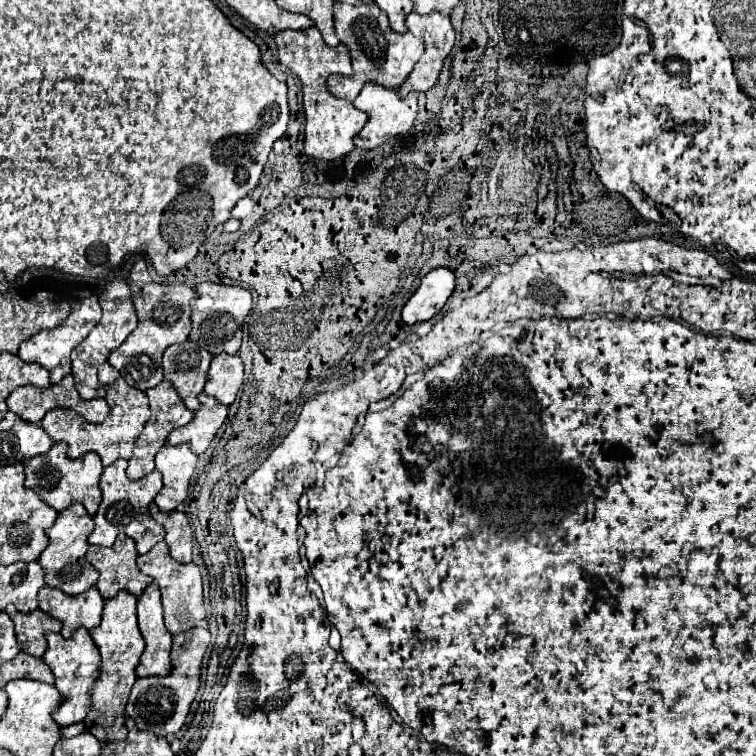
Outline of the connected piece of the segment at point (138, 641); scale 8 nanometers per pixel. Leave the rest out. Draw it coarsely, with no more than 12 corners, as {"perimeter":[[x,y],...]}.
{"perimeter":[[127,591],[91,631],[103,663],[87,731],[127,735],[125,705],[145,649]]}

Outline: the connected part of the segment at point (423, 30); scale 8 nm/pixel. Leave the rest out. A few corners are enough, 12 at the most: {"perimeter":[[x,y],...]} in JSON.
{"perimeter":[[447,15],[407,17],[425,53],[399,87],[399,97],[431,89],[455,45]]}

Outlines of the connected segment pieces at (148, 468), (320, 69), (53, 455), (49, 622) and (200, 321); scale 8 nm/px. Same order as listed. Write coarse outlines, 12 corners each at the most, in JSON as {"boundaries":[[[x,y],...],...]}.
{"boundaries":[[[169,381],[147,389],[151,419],[135,441],[127,477],[155,469],[167,435],[193,413]],[[321,33],[275,35],[279,63],[303,83],[307,157],[337,161],[369,115],[329,93],[351,75],[343,43]],[[65,443],[29,459],[25,487],[55,511],[101,503],[97,453],[69,459]],[[41,609],[5,611],[15,623],[21,651],[43,657],[45,633],[59,633],[61,621]],[[195,287],[189,339],[237,355],[253,307],[243,287]]]}

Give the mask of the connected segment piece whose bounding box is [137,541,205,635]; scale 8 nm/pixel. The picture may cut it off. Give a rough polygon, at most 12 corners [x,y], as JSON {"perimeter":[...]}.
{"perimeter":[[157,543],[137,567],[161,589],[165,627],[187,631],[205,617],[201,573]]}

